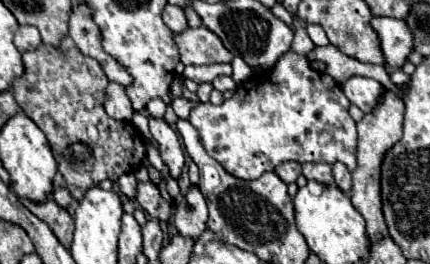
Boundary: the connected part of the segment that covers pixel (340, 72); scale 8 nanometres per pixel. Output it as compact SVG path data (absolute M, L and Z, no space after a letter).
M326 45L326 47L314 47L310 53L308 53L308 59L310 61L320 61L326 65L326 73L336 81L336 83L344 83L348 77L354 77L354 75L362 75L362 77L370 77L370 79L376 79L378 83L384 85L384 89L392 89L396 93L404 93L408 89L406 87L398 87L392 83L392 79L388 77L386 69L380 67L380 65L366 65L366 63L360 63L344 53L340 53L334 45Z

